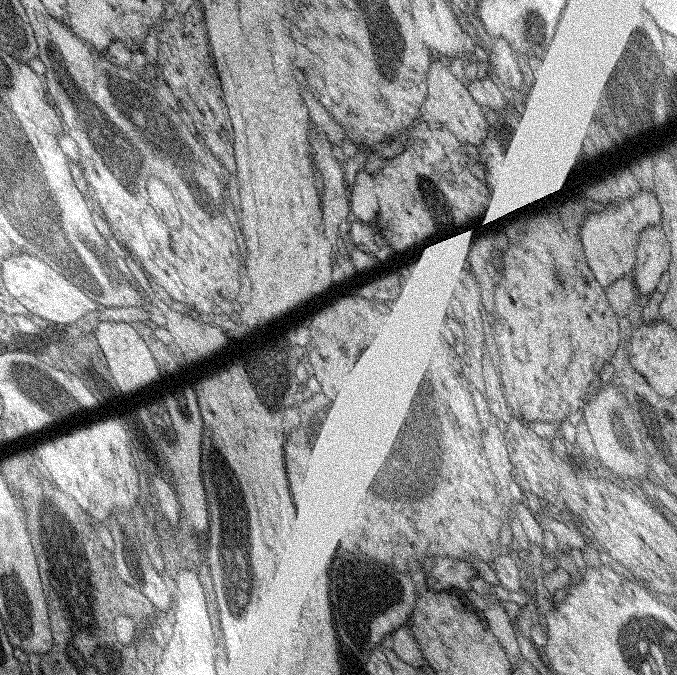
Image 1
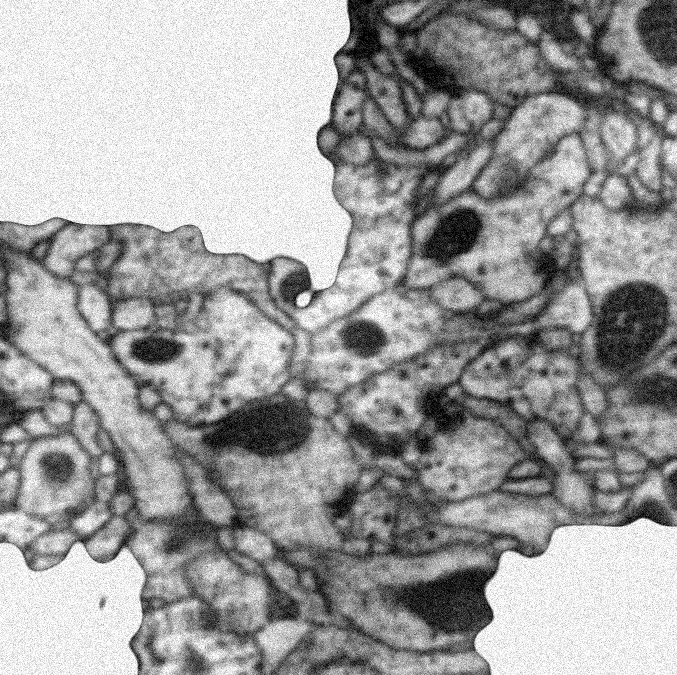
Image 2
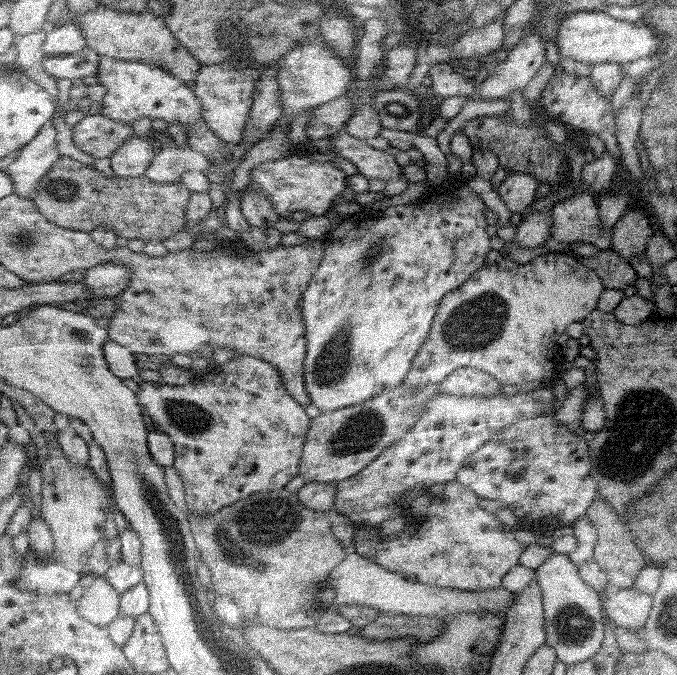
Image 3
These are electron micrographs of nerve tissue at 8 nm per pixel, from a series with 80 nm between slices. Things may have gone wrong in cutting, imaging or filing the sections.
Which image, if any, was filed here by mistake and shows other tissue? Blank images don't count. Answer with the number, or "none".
1

